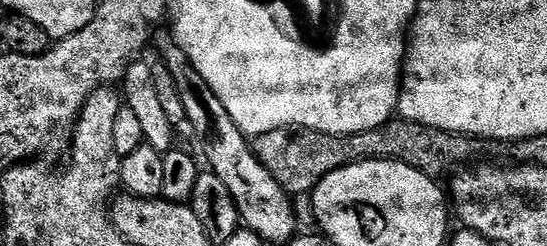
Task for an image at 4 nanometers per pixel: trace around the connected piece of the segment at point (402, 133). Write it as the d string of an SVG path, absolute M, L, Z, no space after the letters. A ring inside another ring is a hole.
M389 119L385 126L346 137L316 133L313 129L276 129L259 135L252 142L259 163L263 163L263 167L271 171L275 183L291 195L313 194L317 183L331 175L331 171L356 161L398 161L407 167L415 167L415 171L423 171L428 177L448 178L466 164L465 144L467 138L463 133L448 133L439 127L400 119Z

